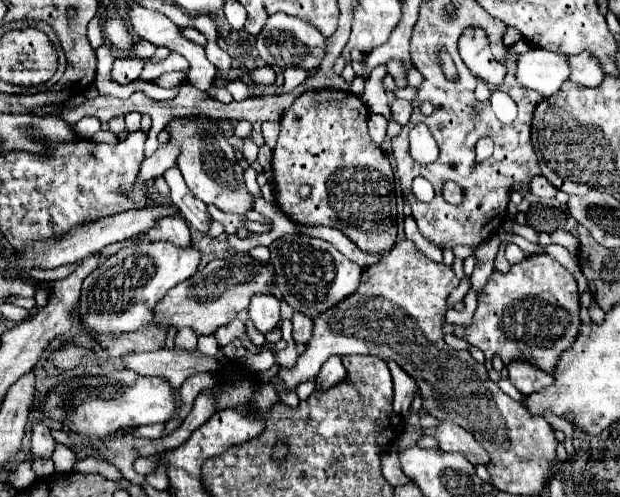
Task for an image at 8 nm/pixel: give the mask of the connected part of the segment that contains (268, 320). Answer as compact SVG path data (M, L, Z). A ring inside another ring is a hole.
M269 293L253 295L253 303L249 305L249 317L259 333L269 333L279 323L279 299Z

